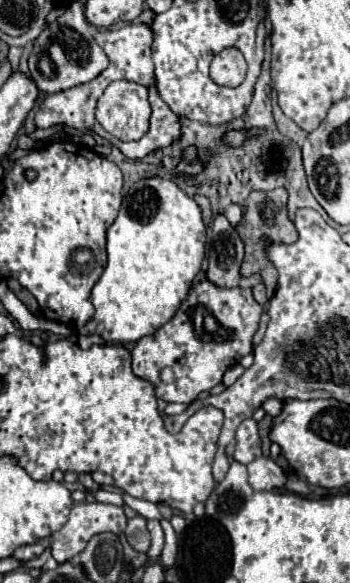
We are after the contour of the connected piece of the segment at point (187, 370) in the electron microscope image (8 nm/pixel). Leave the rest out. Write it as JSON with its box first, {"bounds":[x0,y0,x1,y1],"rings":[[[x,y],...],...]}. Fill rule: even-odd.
{"bounds":[131,278,263,404],"rings":[[[203,278],[191,294],[181,302],[181,308],[177,314],[163,324],[153,336],[141,338],[135,348],[131,350],[131,362],[133,362],[133,374],[149,380],[155,386],[155,396],[165,402],[181,402],[189,404],[193,402],[201,392],[211,390],[215,384],[221,384],[223,374],[229,366],[235,366],[241,356],[251,354],[253,344],[251,338],[257,332],[259,318],[261,318],[263,306],[257,304],[257,300],[251,294],[251,288],[217,288],[213,282]],[[171,368],[175,374],[175,380],[171,384],[161,382],[161,370]]]}

